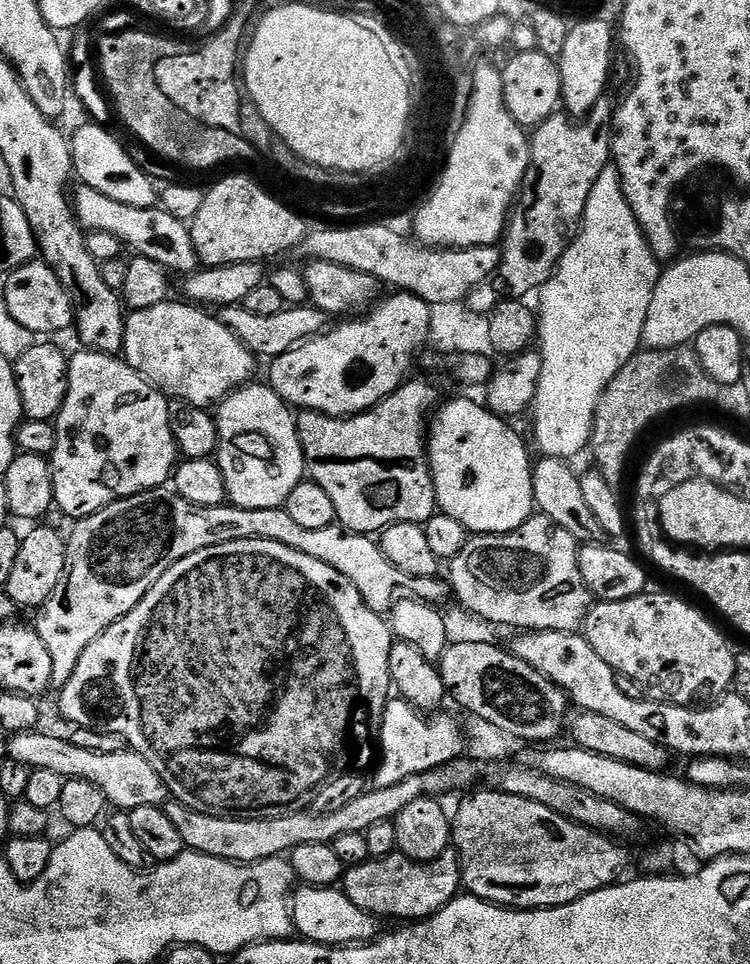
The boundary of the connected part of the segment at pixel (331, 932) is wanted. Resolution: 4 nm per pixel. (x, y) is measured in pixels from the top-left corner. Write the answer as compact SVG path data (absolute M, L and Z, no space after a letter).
M300 886L290 897L293 929L303 939L313 944L327 944L329 948L343 948L353 944L367 944L381 935L381 921L366 910L354 906L350 898L339 887L309 888Z

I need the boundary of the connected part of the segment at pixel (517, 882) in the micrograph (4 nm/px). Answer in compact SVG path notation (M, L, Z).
M499 790L480 791L465 795L456 816L454 812L451 817L452 844L460 856L462 884L471 895L505 908L557 908L581 900L586 894L607 888L621 879L620 871L627 866L628 856L620 842L611 835L567 820L538 802Z

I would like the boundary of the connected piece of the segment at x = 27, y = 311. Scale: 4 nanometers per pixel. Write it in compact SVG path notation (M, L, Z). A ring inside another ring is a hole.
M37 258L20 268L7 273L2 298L6 306L21 326L26 326L37 338L52 338L55 332L64 332L76 323L76 308L64 283L50 270L43 259Z

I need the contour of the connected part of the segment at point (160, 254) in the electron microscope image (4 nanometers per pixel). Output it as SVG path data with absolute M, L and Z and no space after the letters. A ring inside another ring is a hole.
M81 187L80 193L74 196L76 218L88 232L105 232L114 234L124 245L137 256L154 258L154 262L162 262L169 273L192 274L197 271L198 261L192 229L185 221L174 218L162 206L155 208L139 208L126 206L123 202L114 202L114 198L106 198L106 194L98 194L98 190Z

